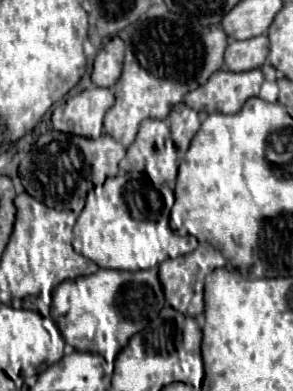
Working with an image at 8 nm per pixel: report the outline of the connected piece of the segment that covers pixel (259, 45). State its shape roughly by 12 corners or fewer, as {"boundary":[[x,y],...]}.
{"boundary":[[266,35],[232,41],[226,47],[228,71],[250,71],[266,63]]}

